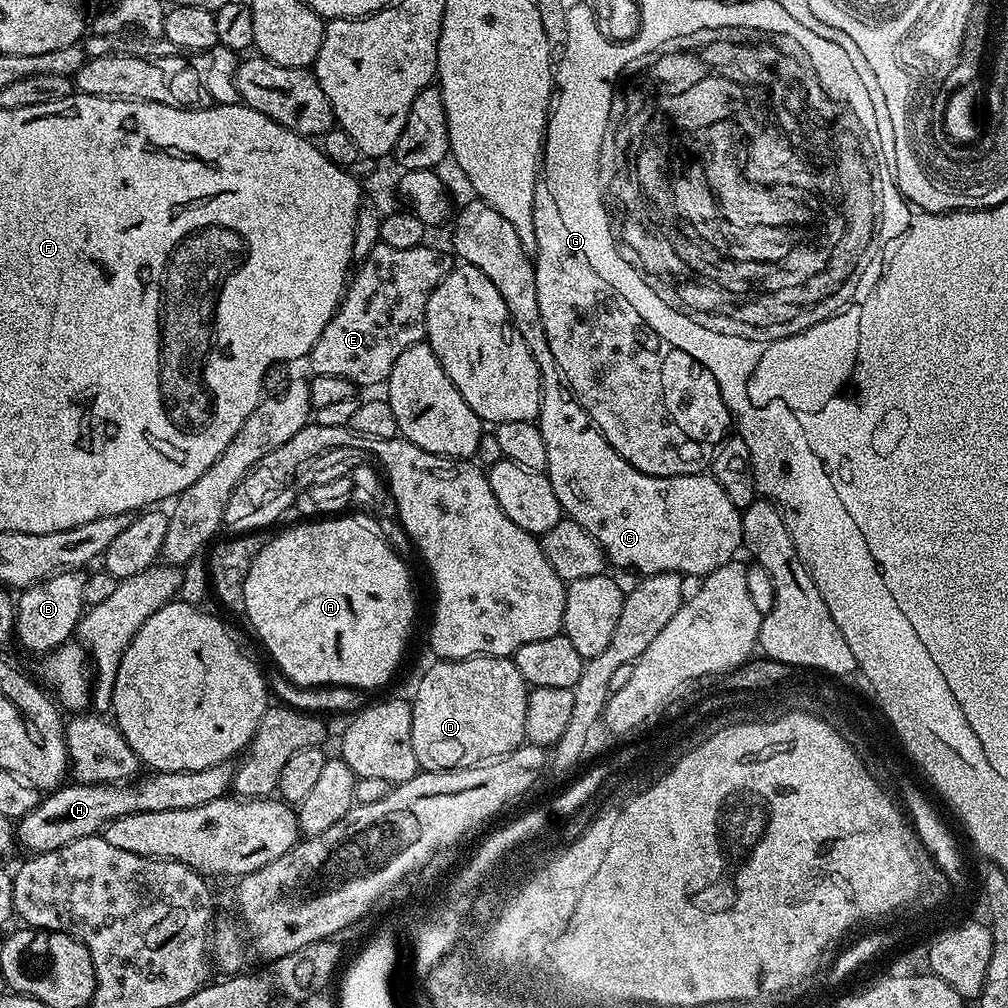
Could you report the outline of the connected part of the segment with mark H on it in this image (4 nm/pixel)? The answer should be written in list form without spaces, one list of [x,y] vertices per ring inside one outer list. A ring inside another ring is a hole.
[[[226,763],[218,766],[206,766],[206,770],[152,772],[147,775],[141,775],[139,778],[133,778],[118,784],[78,784],[68,782],[55,790],[49,791],[41,799],[39,806],[34,810],[30,810],[30,814],[26,814],[15,825],[19,847],[21,849],[24,847],[28,854],[49,852],[50,850],[58,850],[78,838],[97,835],[109,820],[122,818],[126,814],[157,812],[158,810],[186,810],[194,806],[206,806],[206,802],[214,802],[221,799],[227,793],[224,791],[229,791],[232,788],[234,768],[231,763]]]

